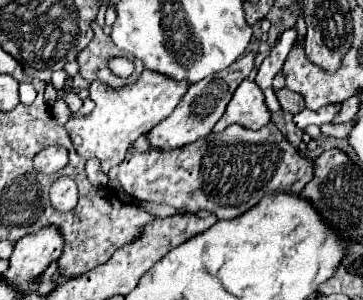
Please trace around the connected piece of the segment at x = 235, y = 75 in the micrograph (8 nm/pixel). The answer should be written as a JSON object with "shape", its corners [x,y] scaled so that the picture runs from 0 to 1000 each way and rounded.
{"shape":[[[700,173],[672,180],[667,193],[656,193],[634,227],[623,227],[617,240],[606,240],[595,260],[573,253],[567,267],[551,267],[540,280],[529,280],[518,293],[518,307],[501,320],[496,347],[479,360],[479,373],[446,400],[441,413],[430,413],[413,440],[408,440],[408,467],[413,467],[413,493],[419,500],[479,500],[479,493],[501,493],[512,480],[529,480],[562,453],[573,453],[590,427],[590,413],[606,400],[606,387],[623,367],[623,347],[634,340],[645,300],[661,287],[667,267],[683,260],[689,233],[700,227]]]}

